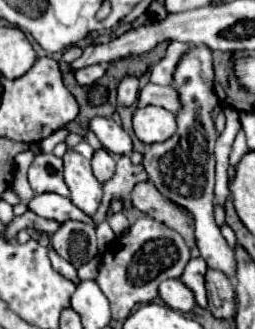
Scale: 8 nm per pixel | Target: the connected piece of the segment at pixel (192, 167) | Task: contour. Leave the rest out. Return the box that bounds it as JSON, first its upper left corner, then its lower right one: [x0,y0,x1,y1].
[143,44,237,278]

